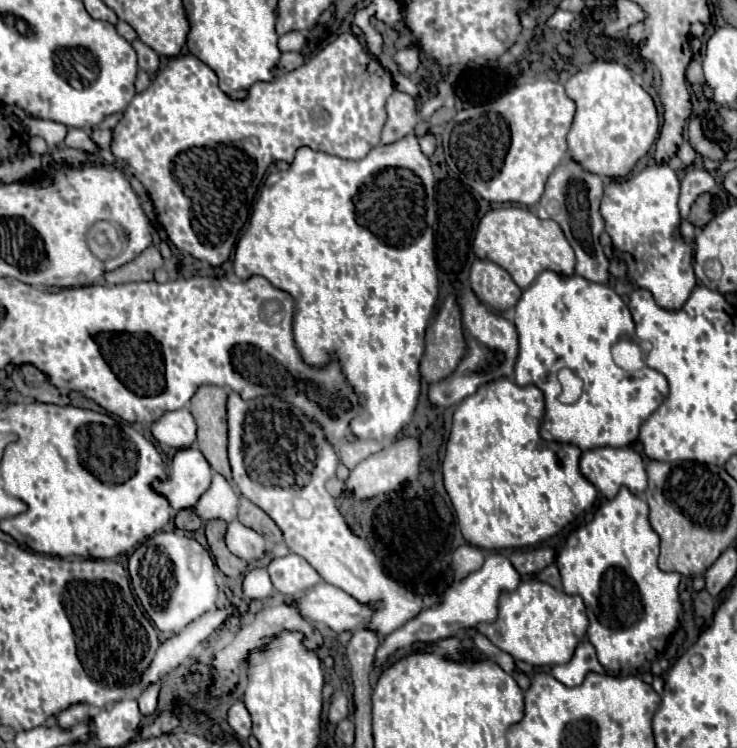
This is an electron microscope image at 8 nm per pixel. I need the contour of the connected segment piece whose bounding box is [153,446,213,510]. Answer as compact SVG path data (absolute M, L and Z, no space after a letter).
M195 446L177 450L165 482L155 482L153 488L165 494L175 510L193 508L197 498L209 488L213 468L203 452Z

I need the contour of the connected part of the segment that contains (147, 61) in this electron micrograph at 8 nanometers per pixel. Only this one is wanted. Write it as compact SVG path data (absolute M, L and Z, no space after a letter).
M135 40L133 48L135 48L137 58L139 58L139 68L149 72L149 74L157 72L157 68L159 68L159 54L155 50L151 50L147 44L143 44L141 40Z

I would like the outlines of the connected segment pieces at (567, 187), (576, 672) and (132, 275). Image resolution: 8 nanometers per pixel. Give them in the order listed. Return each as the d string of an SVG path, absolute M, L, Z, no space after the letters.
M567 158L567 162L561 164L549 176L549 180L545 184L545 192L537 206L537 216L551 218L561 226L567 242L575 250L575 256L577 256L575 272L577 274L581 274L583 278L589 278L591 282L607 284L611 278L609 260L605 258L603 246L599 244L599 236L605 230L605 222L599 212L601 196L603 196L603 178L585 172L577 162Z
M581 642L575 648L573 658L567 664L557 664L551 668L551 674L559 680L565 682L565 686L579 686L589 670L597 670L599 674L605 672L605 668L599 664L595 648L591 642Z
M155 246L143 250L135 260L127 262L125 266L105 274L109 284L123 284L123 282L137 282L137 280L153 280L153 272L163 266L163 258Z

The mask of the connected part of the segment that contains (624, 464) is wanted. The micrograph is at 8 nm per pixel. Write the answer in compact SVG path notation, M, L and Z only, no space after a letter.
M595 448L581 454L581 474L595 486L605 498L613 498L621 486L627 486L633 494L645 492L647 474L643 458L631 448Z

